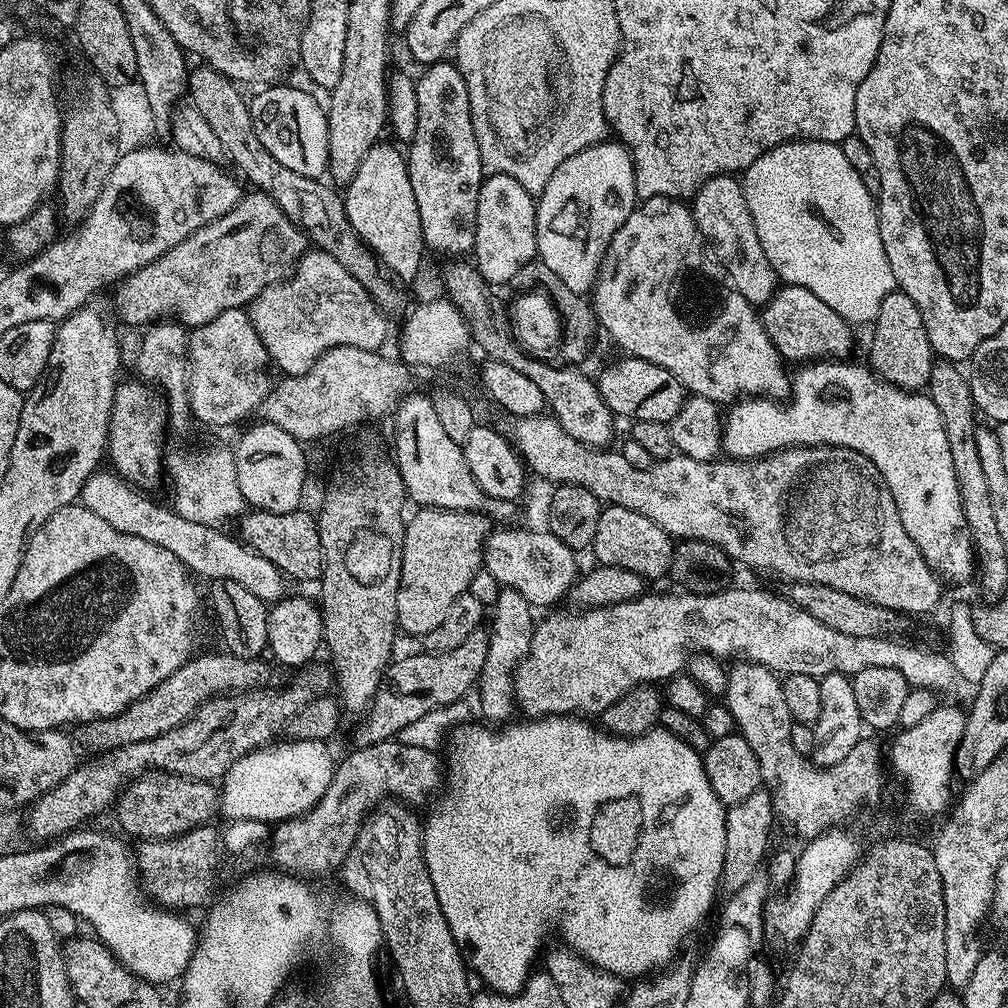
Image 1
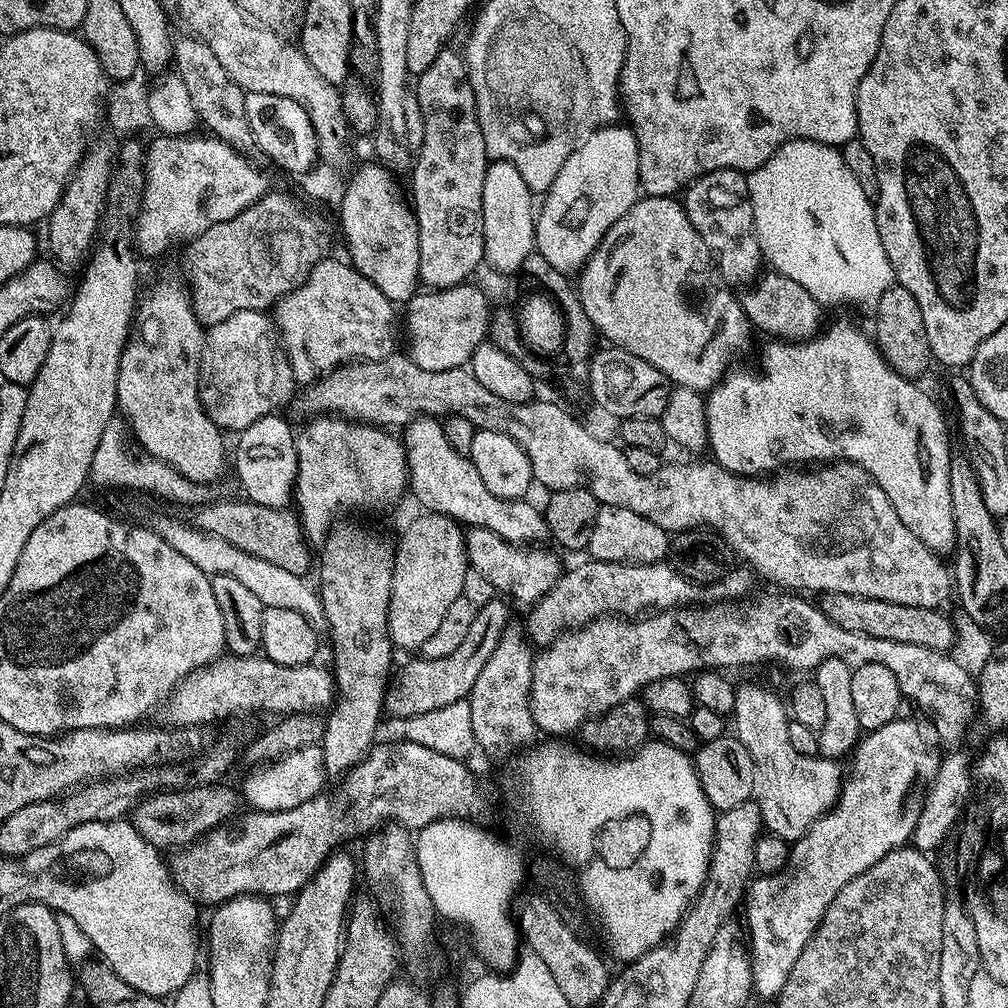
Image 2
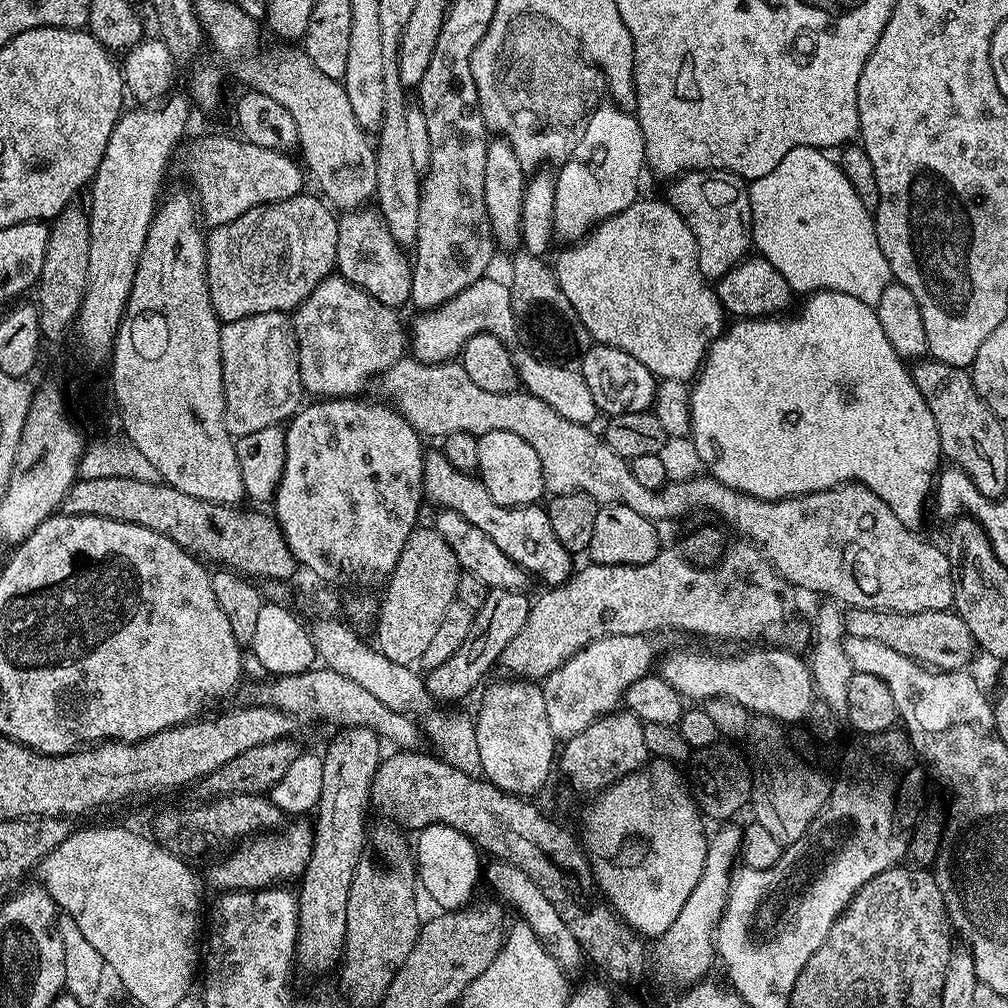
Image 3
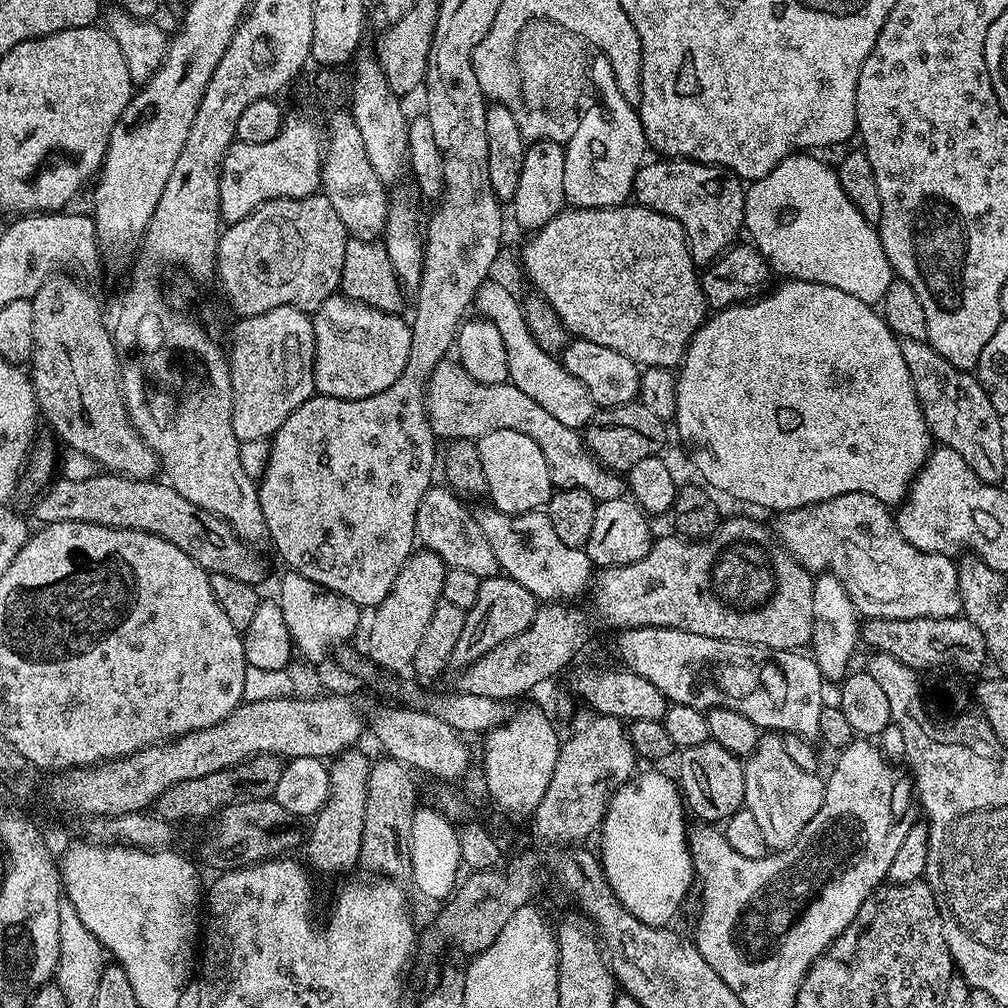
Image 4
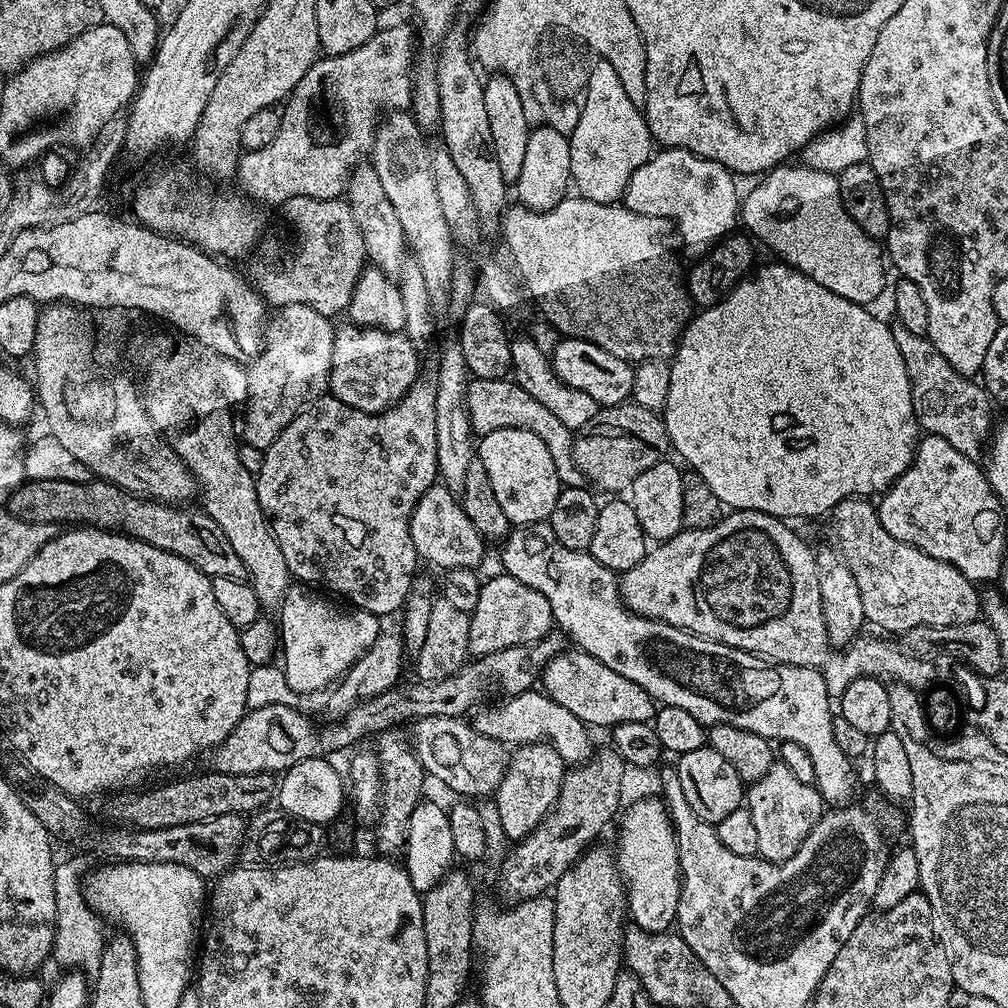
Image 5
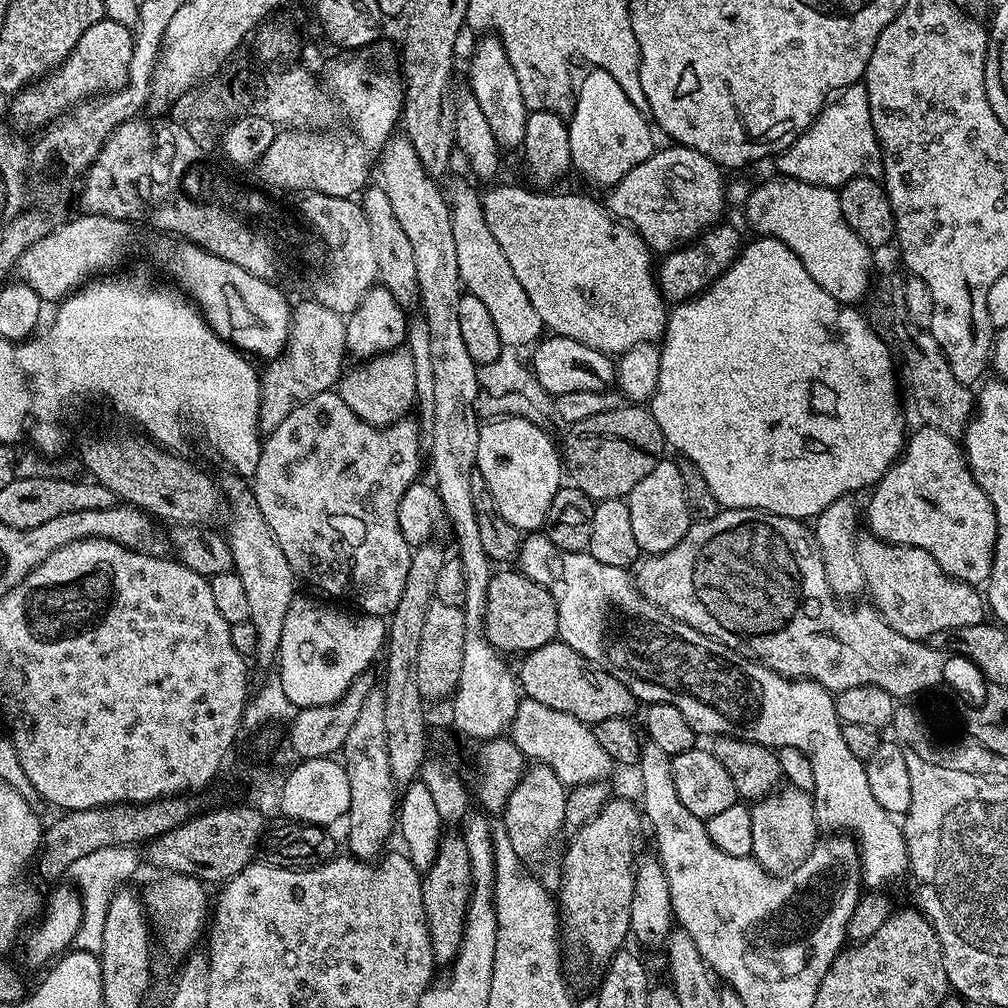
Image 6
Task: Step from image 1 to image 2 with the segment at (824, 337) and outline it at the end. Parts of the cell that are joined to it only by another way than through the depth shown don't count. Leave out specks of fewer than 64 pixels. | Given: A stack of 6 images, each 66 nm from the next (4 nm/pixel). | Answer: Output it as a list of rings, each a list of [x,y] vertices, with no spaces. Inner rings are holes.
[[[768,270],[757,275],[744,289],[745,292],[740,292],[738,299],[749,325],[755,331],[757,328],[765,332],[768,338],[779,338],[785,342],[803,342],[817,333],[816,323],[820,320],[821,305],[808,291],[802,290],[794,278]]]

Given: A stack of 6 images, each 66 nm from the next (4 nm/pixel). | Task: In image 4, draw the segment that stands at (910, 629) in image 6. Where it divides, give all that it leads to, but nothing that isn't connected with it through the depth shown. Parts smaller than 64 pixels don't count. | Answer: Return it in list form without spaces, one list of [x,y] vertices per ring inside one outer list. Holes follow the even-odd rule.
[[[861,492],[838,494],[838,498],[807,504],[775,517],[774,535],[786,551],[813,574],[831,573],[846,586],[846,594],[854,602],[857,613],[864,618],[950,618],[961,615],[958,564],[943,552],[918,550],[910,546],[898,530],[889,505]]]

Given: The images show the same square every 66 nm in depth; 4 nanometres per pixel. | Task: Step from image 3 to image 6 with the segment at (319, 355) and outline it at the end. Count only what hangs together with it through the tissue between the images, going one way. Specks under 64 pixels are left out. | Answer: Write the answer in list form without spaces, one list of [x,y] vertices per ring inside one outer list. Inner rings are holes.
[[[401,346],[393,352],[384,352],[352,367],[341,375],[338,391],[342,402],[346,402],[346,406],[358,414],[358,418],[375,428],[386,428],[389,424],[405,419],[413,411],[416,403],[414,358],[408,353],[407,347]]]

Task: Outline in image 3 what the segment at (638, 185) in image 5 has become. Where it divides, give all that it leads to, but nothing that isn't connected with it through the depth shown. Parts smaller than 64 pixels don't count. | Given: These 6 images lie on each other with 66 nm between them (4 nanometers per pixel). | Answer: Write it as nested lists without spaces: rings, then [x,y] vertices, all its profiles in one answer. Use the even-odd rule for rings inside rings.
[[[721,168],[686,172],[669,184],[672,185],[666,199],[674,210],[678,210],[686,226],[690,226],[690,234],[694,234],[700,273],[705,280],[714,282],[739,264],[753,247],[748,184],[740,176],[723,172]]]

